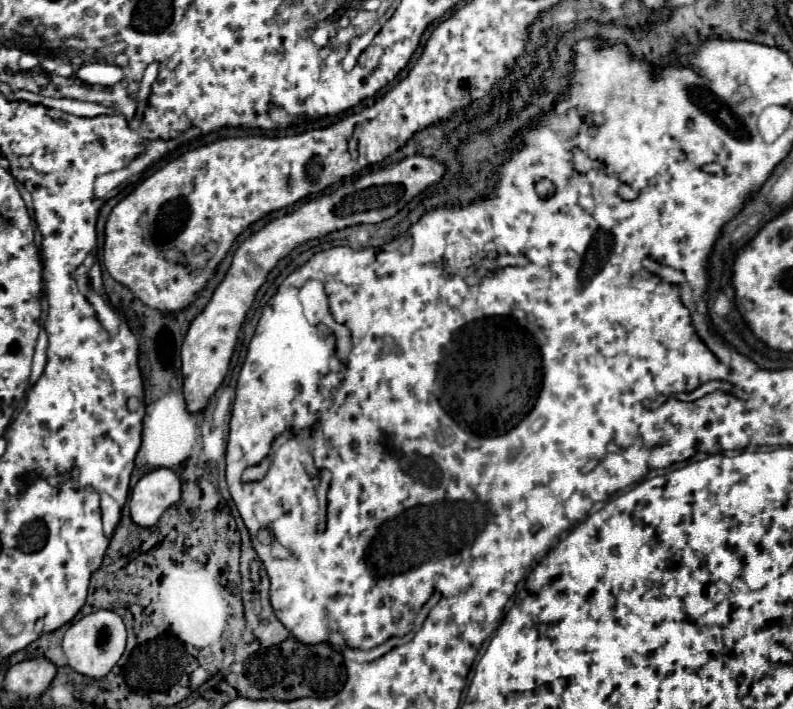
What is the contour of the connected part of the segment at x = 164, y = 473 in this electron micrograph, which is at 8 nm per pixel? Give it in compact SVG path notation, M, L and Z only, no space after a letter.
M158 468L138 480L130 496L132 520L142 526L154 526L166 508L180 500L180 478L170 468Z

